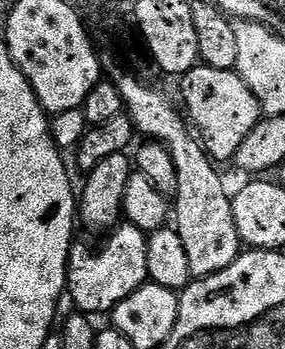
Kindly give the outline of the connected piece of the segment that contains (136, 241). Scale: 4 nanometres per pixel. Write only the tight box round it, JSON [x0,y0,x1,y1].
[66,222,149,314]

